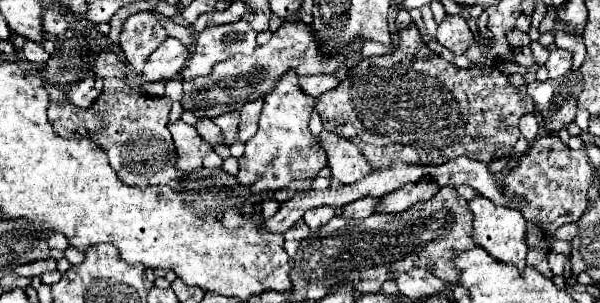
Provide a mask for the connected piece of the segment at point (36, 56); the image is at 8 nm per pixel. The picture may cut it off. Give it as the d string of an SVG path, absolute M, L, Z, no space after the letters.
M27 41L23 47L23 53L25 53L25 59L33 61L33 63L43 63L49 59L49 53L43 49L43 45L35 43L35 41Z

